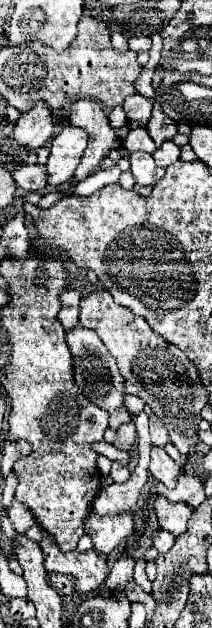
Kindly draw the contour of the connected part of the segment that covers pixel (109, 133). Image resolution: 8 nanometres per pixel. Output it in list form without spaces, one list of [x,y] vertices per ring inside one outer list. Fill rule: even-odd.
[[[79,99],[71,105],[71,125],[81,127],[89,133],[89,145],[83,153],[83,159],[75,171],[75,181],[83,181],[95,173],[103,159],[109,155],[115,143],[115,129],[109,125],[109,117],[99,101]]]

